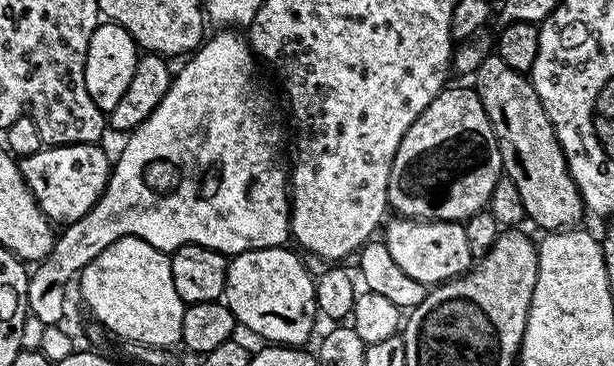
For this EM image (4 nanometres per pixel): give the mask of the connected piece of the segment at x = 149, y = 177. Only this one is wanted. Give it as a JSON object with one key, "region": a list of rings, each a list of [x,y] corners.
{"region":[[[218,31],[214,38],[211,36],[205,43],[199,45],[193,56],[187,60],[191,61],[179,73],[177,71],[173,74],[167,94],[160,100],[156,109],[148,115],[146,121],[140,123],[137,129],[125,138],[127,139],[126,146],[123,147],[122,154],[116,157],[113,162],[110,181],[106,185],[105,191],[102,192],[102,197],[92,207],[92,211],[88,211],[88,215],[84,215],[78,221],[69,222],[63,228],[66,230],[63,233],[61,230],[61,233],[55,236],[54,247],[49,256],[35,268],[38,270],[33,270],[30,273],[26,304],[33,320],[35,317],[42,325],[57,326],[63,314],[64,287],[67,286],[68,279],[81,274],[82,268],[88,263],[92,263],[92,259],[96,259],[96,255],[100,255],[100,251],[112,247],[112,243],[116,243],[122,237],[144,239],[144,243],[156,247],[161,253],[167,255],[179,249],[181,245],[203,245],[209,249],[215,249],[218,253],[233,255],[243,253],[249,249],[267,249],[277,245],[285,246],[291,240],[291,187],[288,176],[288,161],[287,158],[285,161],[284,158],[278,157],[278,121],[274,118],[274,105],[270,102],[269,95],[258,86],[259,62],[256,60],[256,54],[251,49],[249,40],[243,34],[241,37],[238,33],[241,32]]]}

